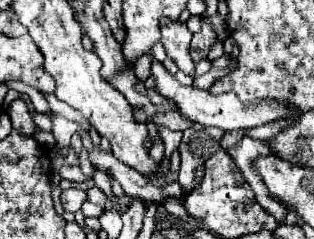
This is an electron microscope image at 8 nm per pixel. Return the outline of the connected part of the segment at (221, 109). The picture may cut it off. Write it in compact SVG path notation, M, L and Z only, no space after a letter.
M152 58L150 76L156 82L154 90L158 94L174 100L182 116L186 116L192 122L198 122L202 126L218 126L218 128L230 132L236 128L256 128L256 126L268 124L268 122L278 120L278 118L288 118L292 114L298 114L294 110L288 110L288 106L280 106L278 102L272 102L272 100L264 100L258 104L242 104L234 94L212 94L210 90L200 90L194 86L182 86L174 76L170 76L170 72L164 68L164 64L158 62L156 58Z

